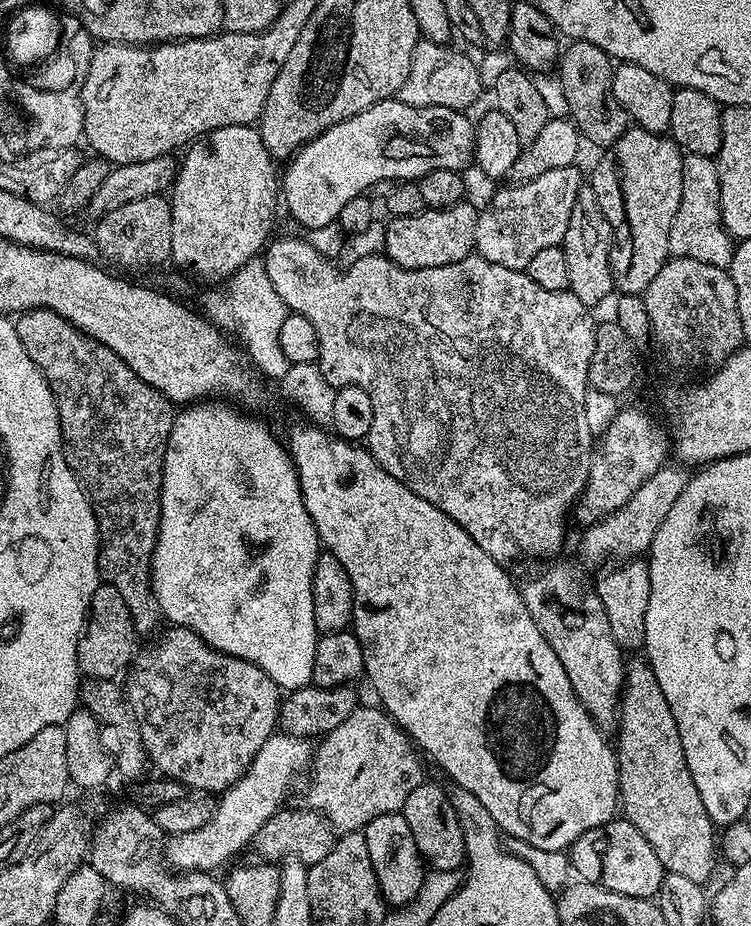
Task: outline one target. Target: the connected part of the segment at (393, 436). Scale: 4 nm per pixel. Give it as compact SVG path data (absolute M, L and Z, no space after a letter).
M284 236L281 240L275 240L262 253L266 274L270 274L270 282L274 282L274 290L288 307L289 313L310 318L310 323L314 325L320 343L318 363L322 378L326 378L334 389L358 386L366 390L366 394L370 394L370 402L374 402L374 422L370 422L366 437L366 447L374 459L394 474L398 482L414 490L418 498L426 498L426 502L438 506L442 514L458 522L458 526L462 526L462 530L466 530L466 534L470 534L470 538L474 538L474 542L482 546L490 558L499 560L501 564L511 565L511 560L520 560L523 556L559 557L556 555L564 544L564 515L573 511L584 492L594 447L594 434L586 422L584 405L597 325L588 313L591 312L589 305L578 302L576 295L570 291L542 290L542 286L530 282L527 271L494 266L494 262L486 262L486 258L475 254L446 266L429 268L403 268L381 254L339 268L307 239Z

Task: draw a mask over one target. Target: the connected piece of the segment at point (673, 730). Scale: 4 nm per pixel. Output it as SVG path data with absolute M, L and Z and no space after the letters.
M629 659L624 669L616 740L614 736L616 765L620 768L622 816L641 832L650 846L654 846L654 854L658 854L665 873L682 874L682 878L690 878L690 882L704 886L716 868L718 832L706 814L706 806L702 806L702 794L698 794L698 786L694 786L690 766L686 766L686 754L682 754L682 738L678 738L678 722L674 722L674 714L670 714L670 702L666 702L666 694L662 694L662 686L658 686L651 664L647 659L639 659Z

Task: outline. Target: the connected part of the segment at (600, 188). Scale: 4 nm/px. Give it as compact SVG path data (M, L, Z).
M632 126L622 134L622 138L618 138L618 142L603 149L599 155L600 161L592 172L590 183L598 198L598 206L612 227L614 243L608 259L612 267L612 279L621 293L642 294L670 258L670 226L682 202L682 162L685 153L671 135L648 132L645 128Z

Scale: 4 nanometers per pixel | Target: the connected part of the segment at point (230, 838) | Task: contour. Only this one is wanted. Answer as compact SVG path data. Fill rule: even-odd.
M275 732L262 744L247 770L221 793L211 818L199 830L169 837L165 841L165 861L177 872L211 872L236 855L282 807L294 780L311 767L313 743L303 736Z

